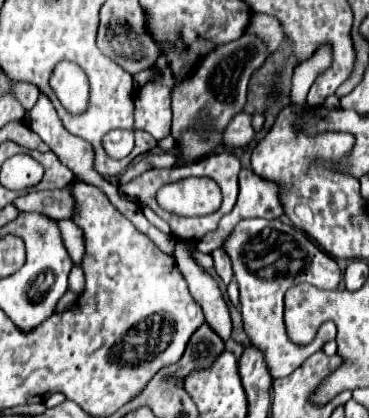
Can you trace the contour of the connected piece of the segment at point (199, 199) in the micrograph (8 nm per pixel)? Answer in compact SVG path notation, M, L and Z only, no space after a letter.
M184 178L158 192L158 204L178 216L208 216L222 204L220 186L208 178Z

